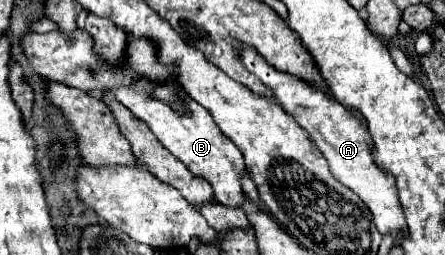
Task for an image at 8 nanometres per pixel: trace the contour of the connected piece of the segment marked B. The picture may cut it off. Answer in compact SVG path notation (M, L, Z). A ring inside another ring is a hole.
M142 80L132 88L116 88L114 94L116 94L118 102L122 102L136 118L140 118L142 122L148 124L148 128L162 142L162 146L166 150L170 150L194 176L210 182L214 200L218 204L224 204L230 208L242 208L244 198L246 198L242 184L240 184L240 178L246 174L246 164L244 164L242 152L220 132L220 128L212 120L210 112L206 112L206 108L196 104L186 92L182 92L182 100L188 104L190 114L180 116L172 108L168 108L168 104L152 100L150 90L152 90L152 84Z

